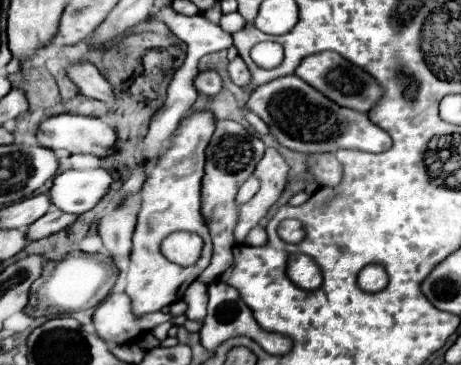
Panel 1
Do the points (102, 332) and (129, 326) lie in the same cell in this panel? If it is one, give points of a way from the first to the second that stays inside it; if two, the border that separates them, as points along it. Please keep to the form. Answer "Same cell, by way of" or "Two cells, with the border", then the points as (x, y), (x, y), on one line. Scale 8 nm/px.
Same cell, by way of (115, 322)

